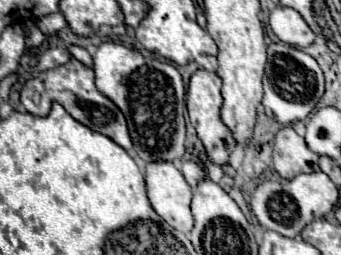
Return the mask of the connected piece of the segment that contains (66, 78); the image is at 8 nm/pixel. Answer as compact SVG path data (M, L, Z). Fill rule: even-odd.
M75 58L71 62L67 62L67 64L63 64L63 66L57 66L57 68L41 72L37 78L31 78L21 90L21 104L33 116L47 116L49 114L49 106L53 102L59 102L75 120L79 120L81 124L89 126L95 132L105 134L107 138L117 142L121 148L129 150L133 146L131 138L129 138L125 116L121 114L121 110L107 96L103 96L95 88L93 70L83 66L81 62L77 62Z

